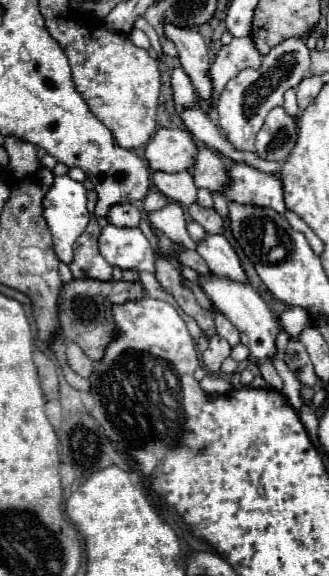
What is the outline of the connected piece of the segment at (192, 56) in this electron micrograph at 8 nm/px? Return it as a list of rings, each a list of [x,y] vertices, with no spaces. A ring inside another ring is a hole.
[[[165,20],[163,30],[167,40],[171,40],[179,52],[179,62],[183,70],[189,74],[195,92],[199,98],[209,98],[211,96],[211,80],[207,78],[207,68],[209,68],[209,52],[205,46],[203,36],[197,32],[193,26],[175,26],[173,22]]]

